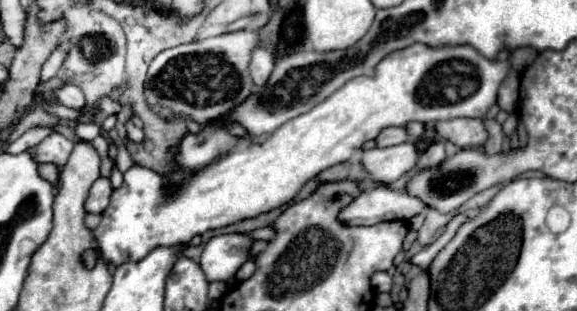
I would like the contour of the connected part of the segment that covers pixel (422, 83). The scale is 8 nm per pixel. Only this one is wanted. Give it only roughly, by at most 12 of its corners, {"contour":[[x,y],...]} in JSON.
{"contour":[[413,43],[171,183],[133,163],[115,267],[293,201],[385,127],[483,119],[509,51]]}

